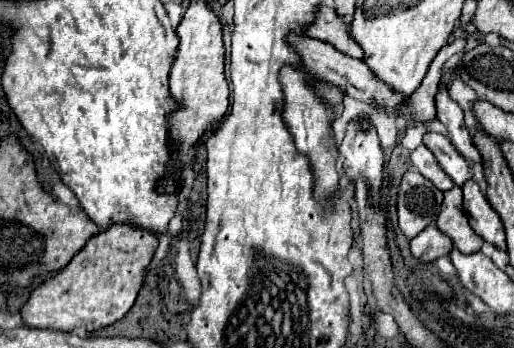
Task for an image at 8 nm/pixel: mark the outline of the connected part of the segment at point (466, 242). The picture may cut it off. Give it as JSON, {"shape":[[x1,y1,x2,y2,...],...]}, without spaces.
{"shape":[[454,186,452,190,444,192,444,202,442,202,442,212,438,214,436,226,452,238,454,246,462,254,474,254,480,252,484,240,470,228,468,216,462,208,462,190]]}

